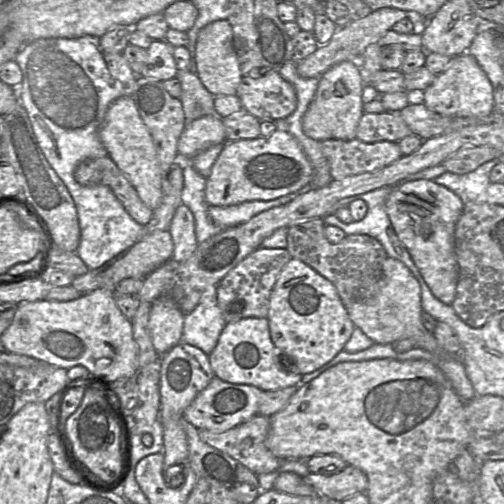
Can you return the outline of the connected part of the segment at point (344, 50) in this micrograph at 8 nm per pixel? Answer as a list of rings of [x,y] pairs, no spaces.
[[[384,7],[372,11],[363,18],[351,21],[346,26],[338,28],[328,43],[319,46],[312,55],[297,62],[298,75],[302,78],[319,78],[328,69],[340,62],[357,61],[358,63],[367,46],[378,43],[396,22],[414,14],[418,13],[399,10],[393,7]]]

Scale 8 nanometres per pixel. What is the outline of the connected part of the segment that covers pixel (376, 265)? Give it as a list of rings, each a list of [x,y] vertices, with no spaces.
[[[310,219],[287,228],[287,251],[330,281],[336,288],[344,306],[364,300],[375,292],[375,284],[382,275],[382,265],[388,255],[379,241],[368,235],[346,235],[338,244],[331,244],[324,234],[323,219]]]

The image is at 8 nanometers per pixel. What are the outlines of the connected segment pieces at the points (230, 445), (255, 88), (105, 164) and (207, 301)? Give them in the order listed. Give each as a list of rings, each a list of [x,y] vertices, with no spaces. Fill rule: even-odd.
[[[255,415],[222,433],[198,429],[199,437],[208,445],[227,453],[256,475],[277,471],[282,464],[266,447],[270,417]]]
[[[278,71],[254,73],[242,78],[237,90],[244,112],[259,120],[284,120],[297,107],[296,91]]]
[[[108,155],[80,162],[74,171],[74,178],[83,186],[108,186],[138,224],[144,226],[152,218],[154,210],[144,204],[133,185]]]
[[[218,285],[209,286],[197,307],[185,315],[182,342],[201,349],[209,355],[216,347],[227,325],[217,303]]]

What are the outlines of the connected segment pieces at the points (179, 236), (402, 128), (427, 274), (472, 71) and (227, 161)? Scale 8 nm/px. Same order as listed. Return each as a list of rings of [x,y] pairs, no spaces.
[[[180,205],[177,208],[168,231],[174,245],[172,259],[182,262],[190,258],[198,242],[194,228],[194,216],[186,206]]]
[[[364,113],[359,120],[355,138],[365,143],[398,142],[412,134],[399,113]]]
[[[404,180],[396,184],[386,201],[386,211],[401,243],[410,254],[433,295],[452,305],[459,277],[455,255],[455,226],[464,203],[454,192],[433,180]]]
[[[468,51],[451,57],[447,68],[421,93],[421,99],[429,110],[443,116],[484,118],[494,112],[492,84]]]
[[[277,129],[266,138],[226,141],[206,179],[205,199],[210,207],[271,201],[307,192],[313,177],[314,169],[299,142],[289,132]]]

